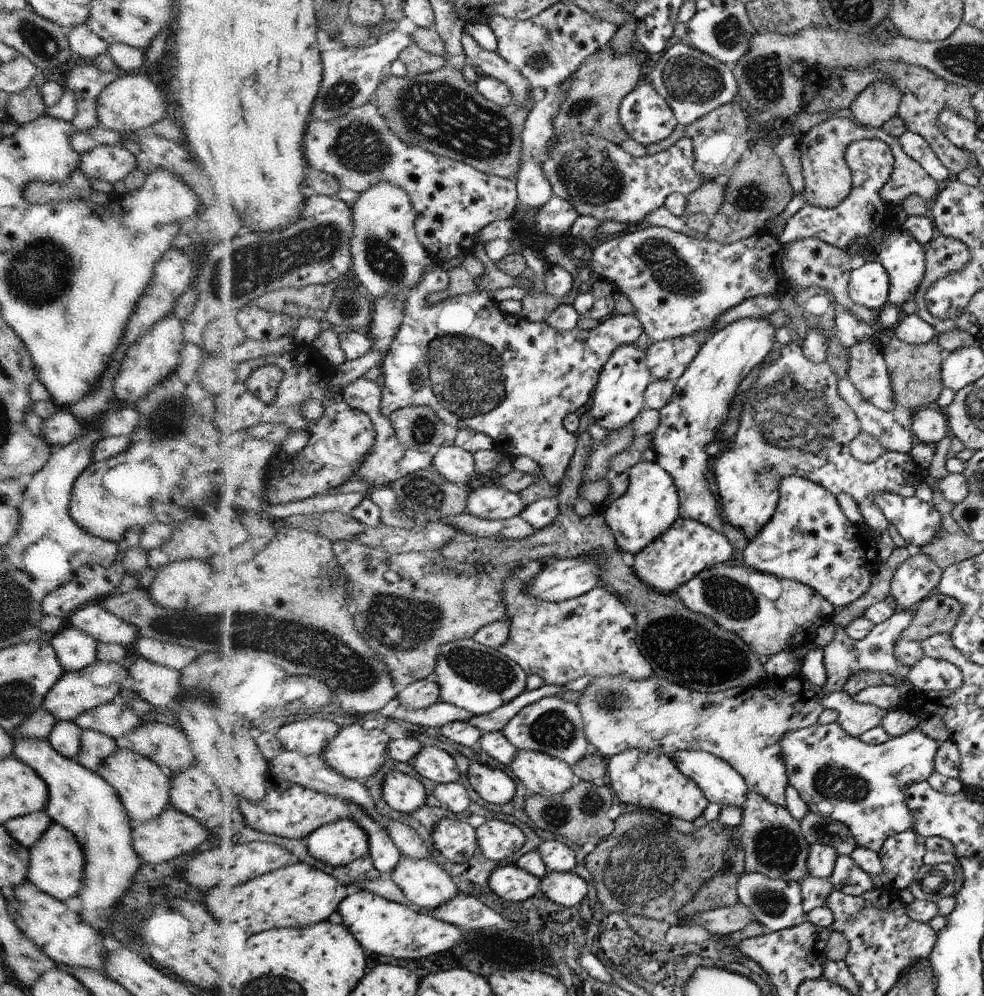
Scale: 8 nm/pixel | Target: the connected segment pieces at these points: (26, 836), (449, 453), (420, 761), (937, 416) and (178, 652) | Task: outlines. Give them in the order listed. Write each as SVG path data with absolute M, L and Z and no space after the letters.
M44 810L13 818L8 820L4 826L14 840L30 849L34 843L40 840L52 823L53 820Z
M443 446L433 455L432 463L454 484L468 487L475 473L473 453L462 446Z
M436 746L424 747L420 756L416 756L411 764L421 776L437 784L458 782L462 778L456 758Z
M933 406L922 407L913 412L913 434L924 444L938 444L948 434L948 425L946 416Z
M138 636L134 645L136 652L143 659L179 671L188 666L199 655L194 647L185 647L184 645L162 642L148 637Z

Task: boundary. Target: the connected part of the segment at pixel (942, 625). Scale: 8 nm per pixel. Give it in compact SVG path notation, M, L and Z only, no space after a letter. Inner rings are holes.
M934 592L921 600L913 611L910 626L902 632L901 640L918 641L931 636L950 633L956 626L964 609L957 598Z

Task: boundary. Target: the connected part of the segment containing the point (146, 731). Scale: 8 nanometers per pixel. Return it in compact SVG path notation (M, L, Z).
M165 722L141 724L115 741L117 748L130 749L144 758L150 758L171 775L197 764L184 731Z

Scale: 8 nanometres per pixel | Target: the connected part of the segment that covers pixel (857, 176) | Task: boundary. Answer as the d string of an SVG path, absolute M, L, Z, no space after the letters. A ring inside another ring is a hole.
M865 139L850 146L847 159L853 171L853 188L846 200L842 200L842 204L838 204L836 208L818 208L808 203L804 204L787 220L782 236L777 237L783 245L790 241L802 240L802 238L817 238L848 254L850 242L854 238L862 238L864 248L860 250L860 255L866 249L871 250L871 247L877 249L876 246L873 246L873 233L878 227L893 226L893 218L896 214L896 205L887 206L881 198L881 188L885 186L894 172L892 152L884 141L876 142L875 139Z

